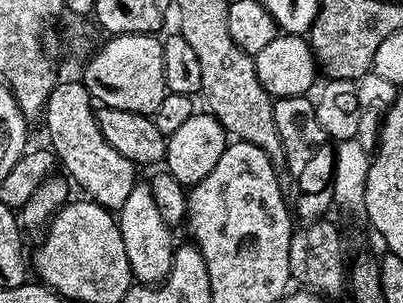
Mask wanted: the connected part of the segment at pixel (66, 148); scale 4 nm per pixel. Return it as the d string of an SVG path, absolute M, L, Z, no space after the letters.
M79 79L58 82L54 86L54 90L50 90L50 98L46 102L42 113L42 121L48 127L48 140L56 158L59 167L70 177L71 183L81 188L83 195L91 200L94 204L101 204L103 208L109 210L118 210L126 202L126 198L130 198L130 190L134 190L134 186L138 182L137 165L131 164L126 158L122 158L122 154L118 154L118 150L114 150L114 146L110 146L110 142L106 142L106 138L102 138L102 130L98 130L98 122L96 121L96 108L92 95Z

